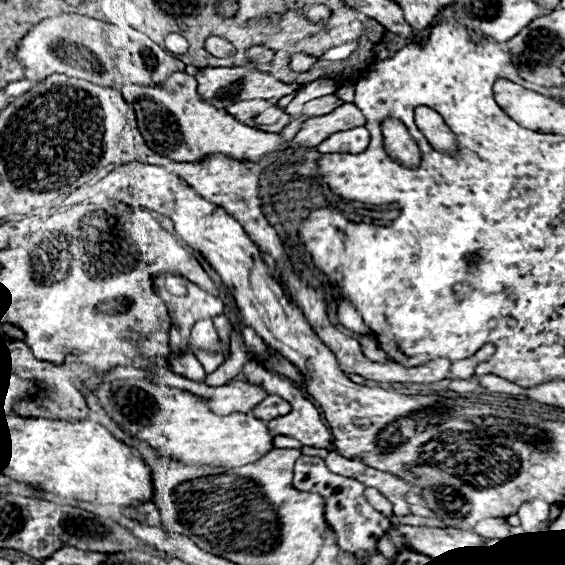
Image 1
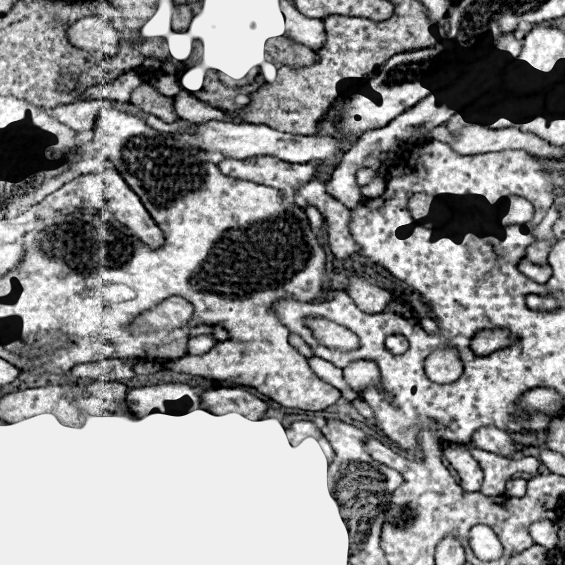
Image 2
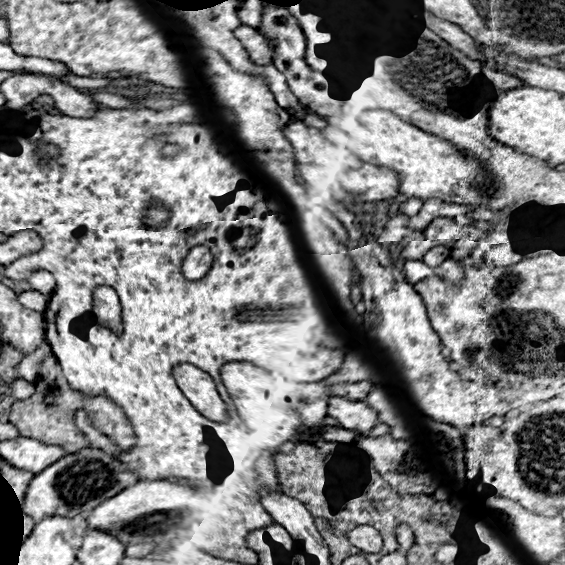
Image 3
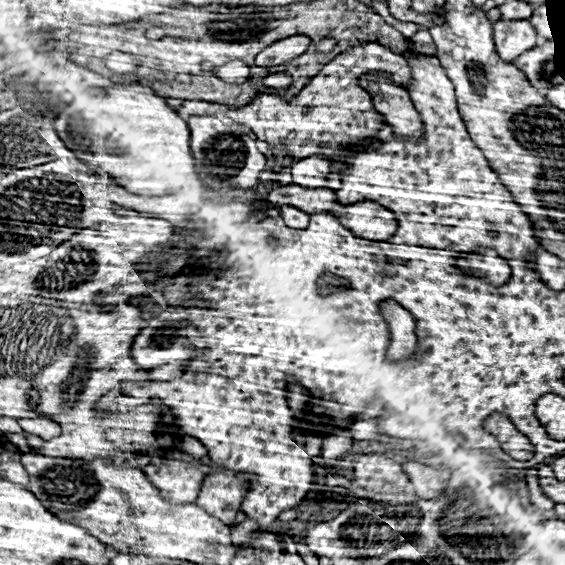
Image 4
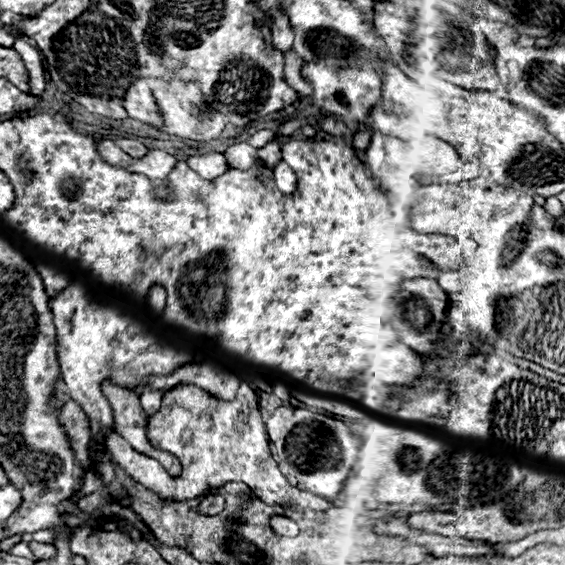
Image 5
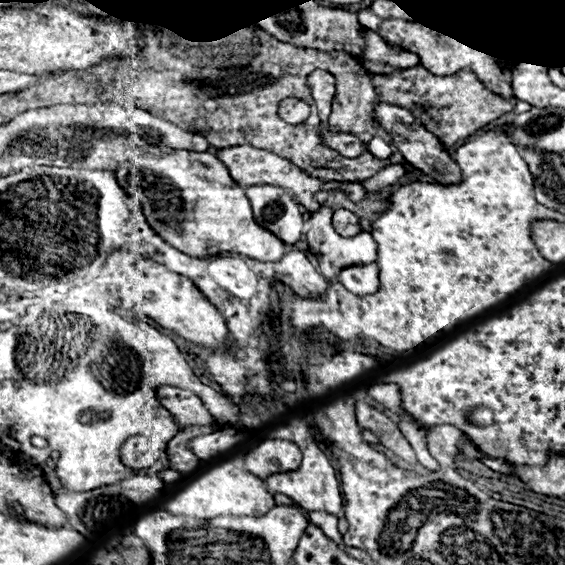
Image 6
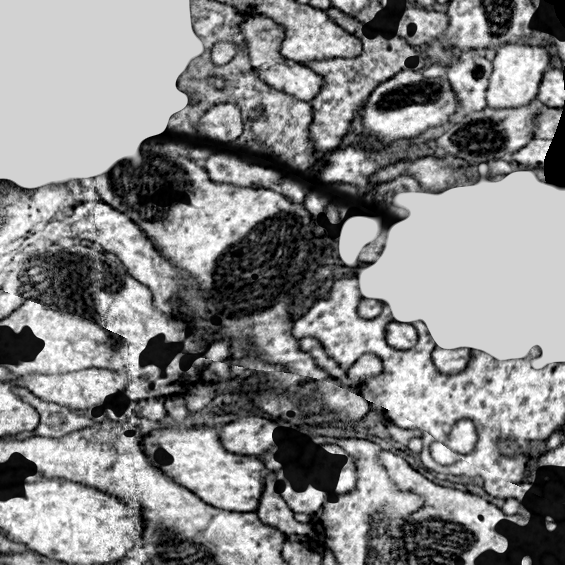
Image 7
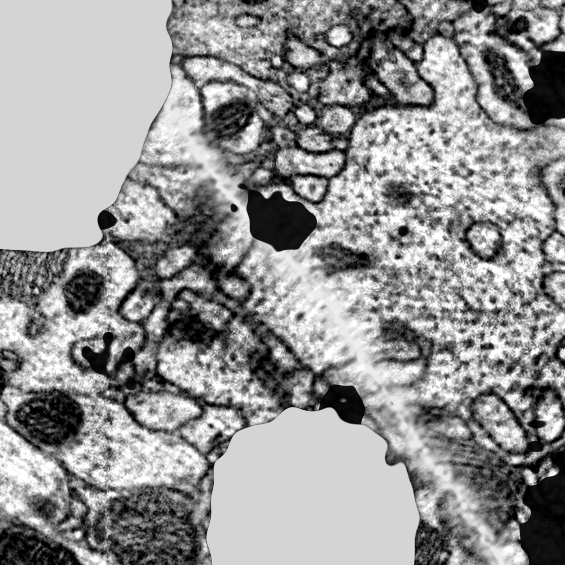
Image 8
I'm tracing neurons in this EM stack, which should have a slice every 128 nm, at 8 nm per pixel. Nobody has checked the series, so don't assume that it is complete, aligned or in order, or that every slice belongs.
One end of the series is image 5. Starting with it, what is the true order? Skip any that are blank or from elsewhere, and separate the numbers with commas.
5, 4, 8, 6, 1, 3, 7, 2

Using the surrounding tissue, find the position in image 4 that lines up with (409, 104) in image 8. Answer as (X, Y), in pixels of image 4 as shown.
(388, 121)

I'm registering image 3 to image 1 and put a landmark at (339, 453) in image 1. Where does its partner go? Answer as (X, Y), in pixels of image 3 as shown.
(281, 113)

